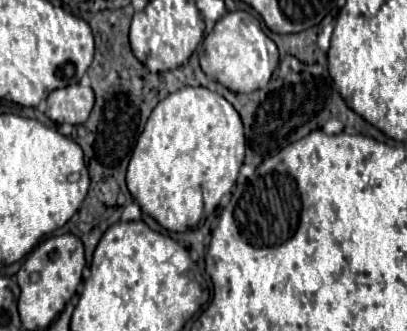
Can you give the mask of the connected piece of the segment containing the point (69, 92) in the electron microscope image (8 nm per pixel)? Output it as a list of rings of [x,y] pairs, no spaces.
[[[69,85],[49,95],[45,115],[59,125],[61,123],[81,125],[89,117],[93,103],[95,103],[95,95],[91,87]]]

